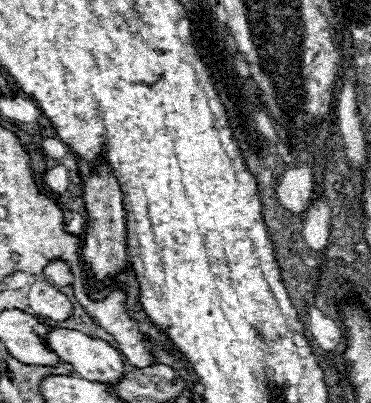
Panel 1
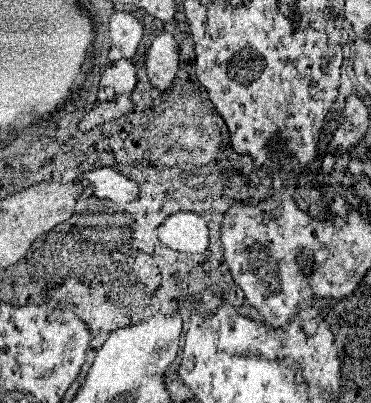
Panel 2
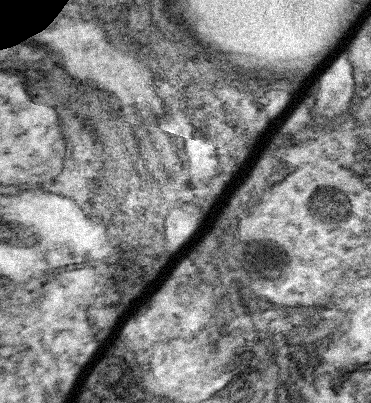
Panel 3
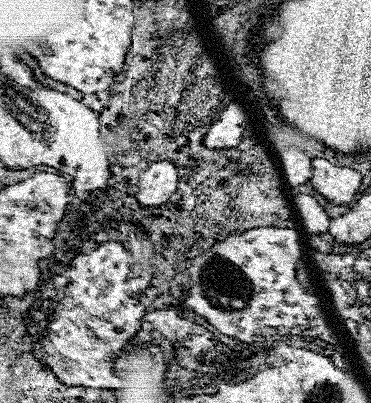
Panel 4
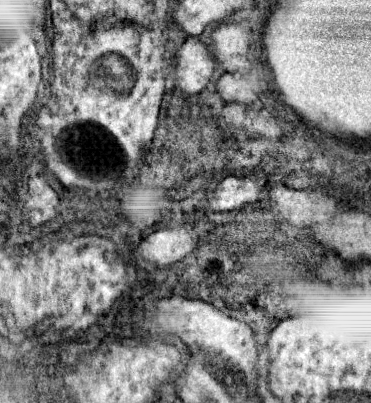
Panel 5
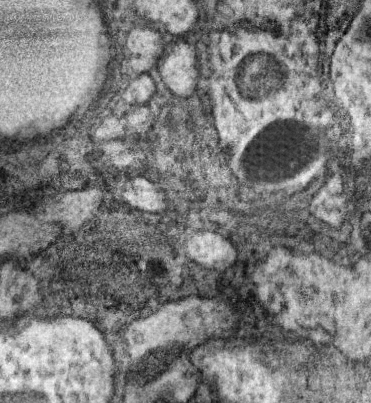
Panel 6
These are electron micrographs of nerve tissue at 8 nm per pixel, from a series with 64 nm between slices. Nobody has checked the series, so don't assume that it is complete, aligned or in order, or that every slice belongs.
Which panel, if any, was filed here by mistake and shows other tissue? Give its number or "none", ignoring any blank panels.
1

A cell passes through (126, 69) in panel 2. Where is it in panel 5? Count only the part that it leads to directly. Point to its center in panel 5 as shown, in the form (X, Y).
(233, 89)

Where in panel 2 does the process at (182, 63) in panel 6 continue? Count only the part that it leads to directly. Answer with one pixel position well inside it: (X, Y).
(163, 58)

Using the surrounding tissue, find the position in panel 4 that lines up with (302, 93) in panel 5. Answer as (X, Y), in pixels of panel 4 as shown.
(298, 106)

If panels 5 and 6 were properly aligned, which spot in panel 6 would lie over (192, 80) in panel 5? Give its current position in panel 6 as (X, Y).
(178, 80)

